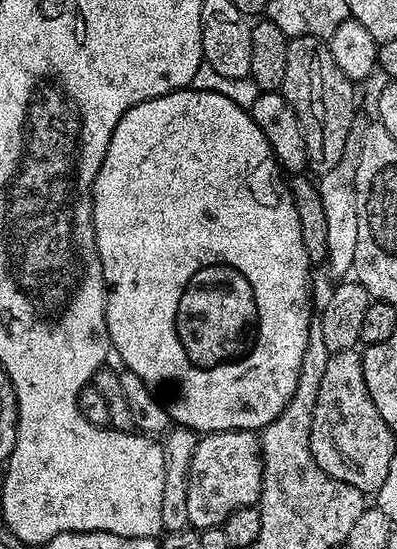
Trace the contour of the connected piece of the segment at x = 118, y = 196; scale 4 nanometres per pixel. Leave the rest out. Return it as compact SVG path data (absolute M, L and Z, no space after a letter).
M188 87L169 92L163 96L157 96L156 98L148 98L144 102L132 106L132 110L125 112L120 118L120 122L116 122L116 130L112 130L112 138L108 142L108 150L104 154L104 162L96 174L96 182L94 183L94 233L96 234L98 257L102 263L102 277L106 279L108 334L116 356L118 352L119 358L126 363L123 364L125 371L136 374L148 387L161 393L164 397L166 412L170 415L170 419L175 425L183 428L192 428L199 434L261 430L281 414L284 406L288 406L288 402L296 390L296 382L300 378L300 362L304 362L304 346L308 346L308 330L312 319L312 313L310 313L310 271L312 271L312 265L308 258L308 250L304 250L304 238L300 234L300 218L296 214L296 206L292 202L292 194L289 187L283 183L282 177L284 180L284 172L279 167L279 162L274 156L273 148L269 144L268 138L265 137L264 131L256 124L247 109L240 107L236 102L225 97L224 94Z

